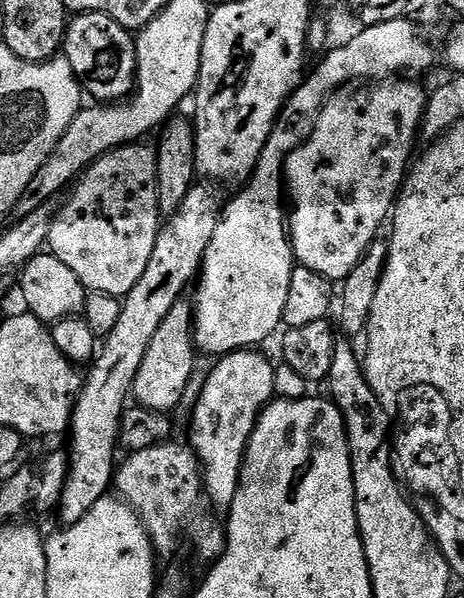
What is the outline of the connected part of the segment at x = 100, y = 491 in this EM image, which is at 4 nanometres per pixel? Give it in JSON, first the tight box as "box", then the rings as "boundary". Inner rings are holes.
{"box":[57,182,221,524],"boundary":[[[196,182],[189,193],[185,193],[185,201],[181,201],[181,205],[177,205],[173,214],[160,226],[159,236],[153,245],[153,257],[149,257],[149,265],[145,265],[141,281],[137,281],[137,285],[133,285],[131,292],[122,300],[117,325],[102,340],[90,364],[91,372],[86,372],[83,387],[79,390],[79,400],[75,402],[71,414],[67,480],[57,508],[59,519],[63,522],[60,524],[81,521],[89,509],[93,509],[93,505],[97,505],[97,501],[112,490],[117,470],[115,447],[123,420],[123,408],[128,406],[137,369],[141,369],[141,361],[145,361],[145,349],[149,349],[149,341],[153,341],[153,333],[161,329],[161,321],[165,321],[169,309],[184,298],[186,291],[183,290],[196,282],[205,249],[209,249],[209,241],[213,241],[213,233],[217,230],[221,199],[219,203],[219,195],[214,189],[206,182]]]}

